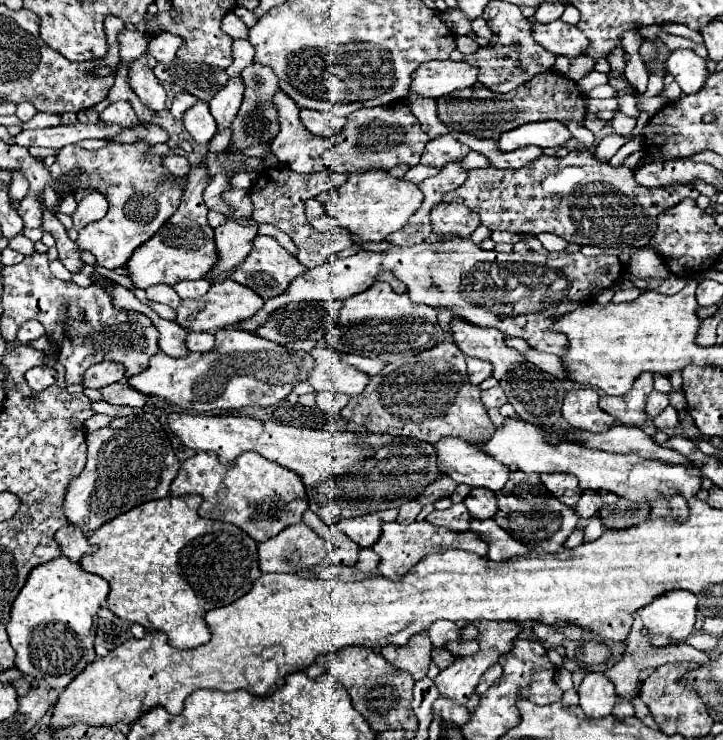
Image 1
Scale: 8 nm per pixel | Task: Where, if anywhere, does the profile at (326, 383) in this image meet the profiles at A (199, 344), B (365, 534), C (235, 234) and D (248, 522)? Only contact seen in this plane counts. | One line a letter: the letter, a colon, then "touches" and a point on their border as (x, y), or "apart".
A: apart
B: apart
C: apart
D: apart

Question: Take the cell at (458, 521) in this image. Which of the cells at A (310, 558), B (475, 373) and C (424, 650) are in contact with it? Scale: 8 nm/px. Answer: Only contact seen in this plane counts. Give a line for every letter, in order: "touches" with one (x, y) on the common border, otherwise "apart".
A: apart
B: apart
C: apart

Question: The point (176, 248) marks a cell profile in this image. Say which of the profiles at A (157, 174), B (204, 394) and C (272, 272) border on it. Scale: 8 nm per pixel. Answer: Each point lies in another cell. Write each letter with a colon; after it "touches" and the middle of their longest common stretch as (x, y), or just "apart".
A: touches (159, 227)
B: apart
C: apart

